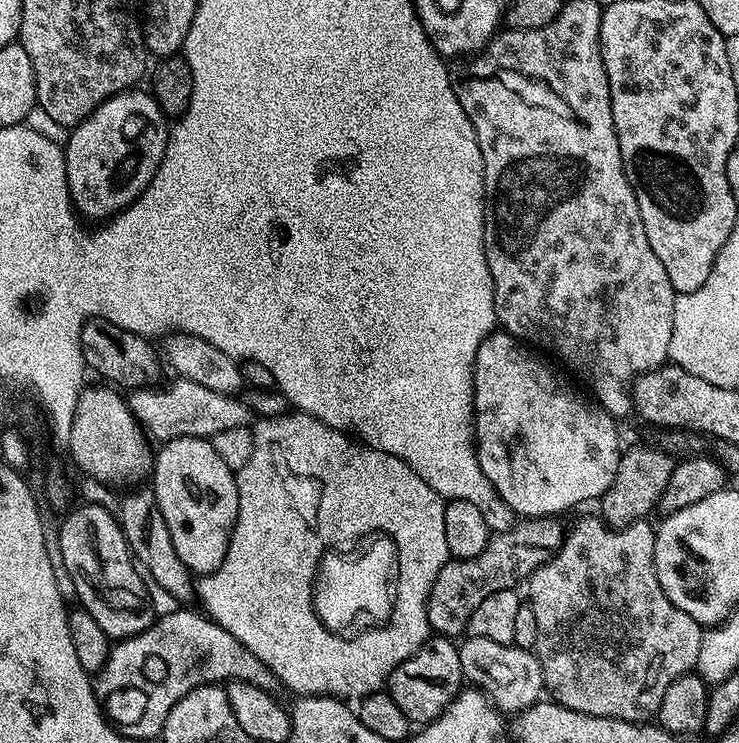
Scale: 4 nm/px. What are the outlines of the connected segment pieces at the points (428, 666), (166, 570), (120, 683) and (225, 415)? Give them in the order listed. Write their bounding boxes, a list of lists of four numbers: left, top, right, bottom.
[[386,634,464,726],[118,488,194,602],[94,606,278,722],[127,378,254,442]]

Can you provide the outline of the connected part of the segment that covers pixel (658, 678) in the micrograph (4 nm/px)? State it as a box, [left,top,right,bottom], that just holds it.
[526,515,704,722]

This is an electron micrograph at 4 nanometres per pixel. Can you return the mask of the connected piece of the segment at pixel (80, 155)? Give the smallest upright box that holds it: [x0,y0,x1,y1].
[64,90,169,222]

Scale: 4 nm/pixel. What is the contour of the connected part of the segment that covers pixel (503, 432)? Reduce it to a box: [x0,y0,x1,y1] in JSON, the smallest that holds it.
[472,330,622,518]

